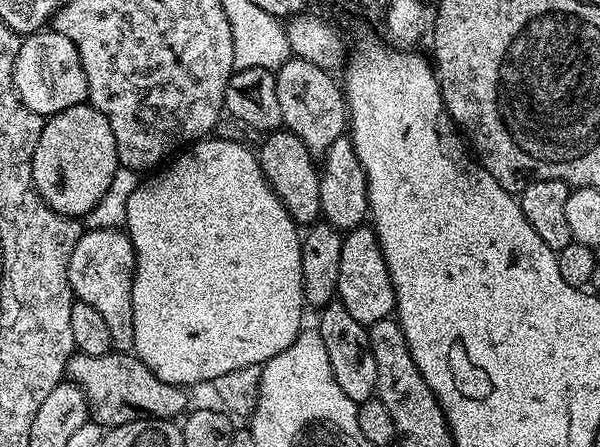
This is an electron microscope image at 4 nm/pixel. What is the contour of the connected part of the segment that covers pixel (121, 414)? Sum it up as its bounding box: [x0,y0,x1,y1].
[67,350,187,429]

